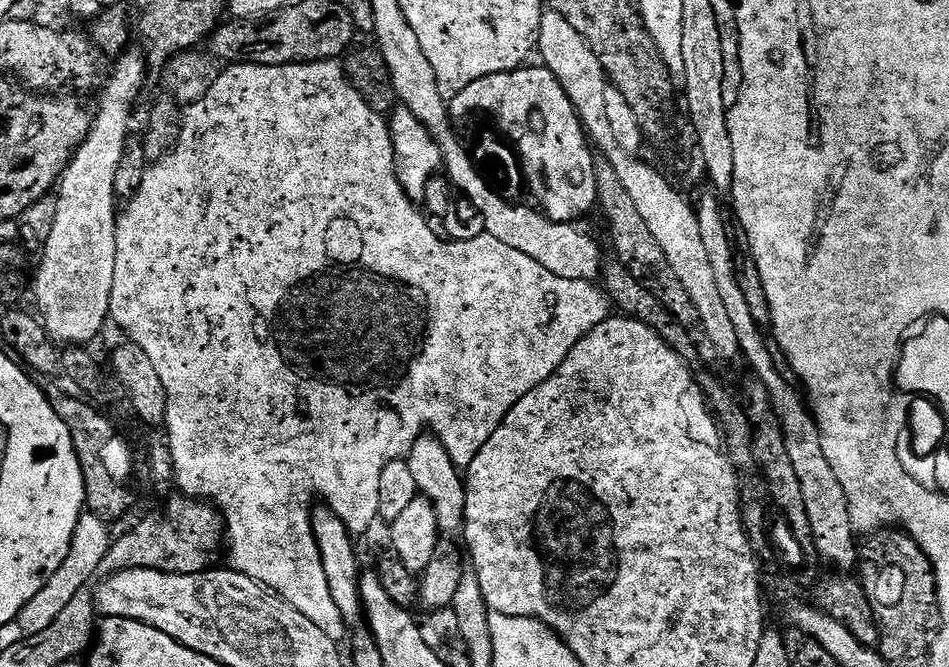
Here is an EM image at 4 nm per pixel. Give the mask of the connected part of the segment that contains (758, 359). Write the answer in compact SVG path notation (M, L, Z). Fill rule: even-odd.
M715 195L704 196L695 205L696 217L698 218L698 227L702 233L702 243L706 245L710 262L714 269L714 279L718 282L718 290L722 294L722 302L726 306L729 317L734 322L734 330L738 333L738 346L740 347L740 356L748 359L752 366L751 375L755 379L762 382L762 386L766 386L766 390L770 394L770 402L772 403L772 413L780 422L780 429L784 435L786 442L786 450L790 454L790 462L794 466L794 474L798 474L798 482L802 482L802 498L806 502L806 518L810 522L810 530L812 531L812 541L816 547L818 556L821 556L828 564L833 564L836 570L852 570L856 560L858 564L858 544L856 548L856 540L858 533L854 530L854 526L850 522L850 506L846 502L846 490L842 490L842 482L838 482L838 477L834 474L829 460L826 459L826 450L822 450L822 438L820 436L820 427L816 424L816 417L812 415L809 405L806 403L805 397L801 395L795 387L787 385L782 380L782 376L778 374L776 369L776 358L773 349L768 349L768 344L764 341L762 333L762 325L754 322L754 314L750 314L750 305L746 303L746 298L742 294L742 286L738 286L738 278L736 277L736 262L732 250L732 243L728 237L729 221L724 220L724 212L720 209L720 204L715 200Z

